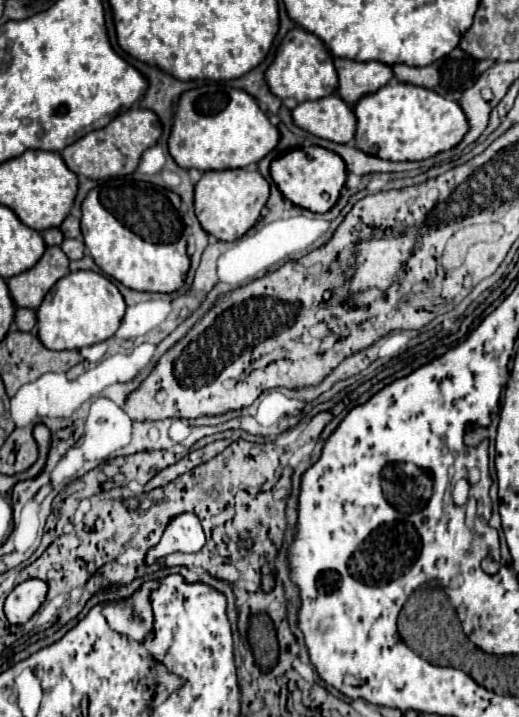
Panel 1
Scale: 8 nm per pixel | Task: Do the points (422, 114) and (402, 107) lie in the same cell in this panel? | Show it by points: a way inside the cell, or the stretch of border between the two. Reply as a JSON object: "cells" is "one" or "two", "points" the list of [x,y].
{"cells":"one","points":[[414,104]]}

